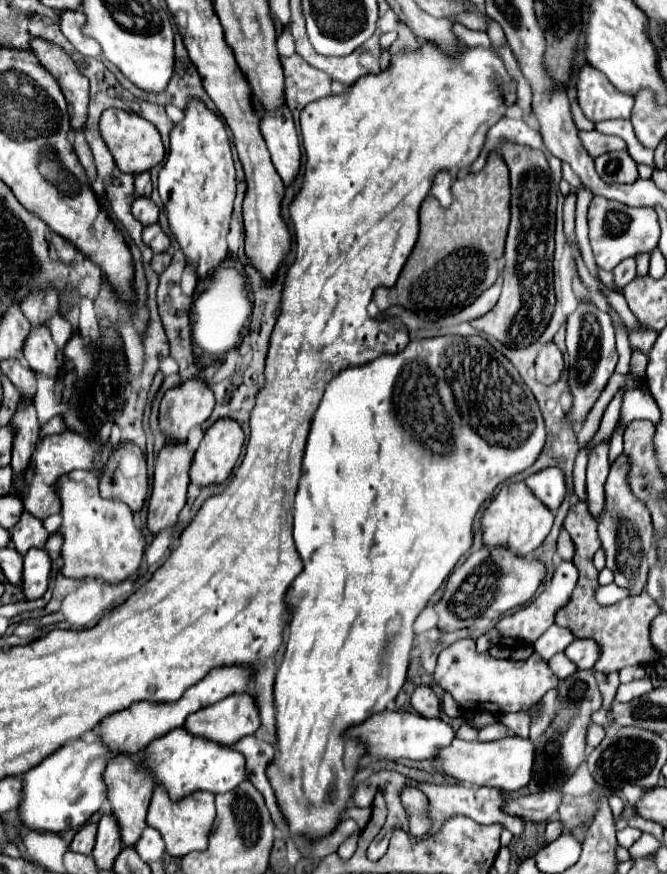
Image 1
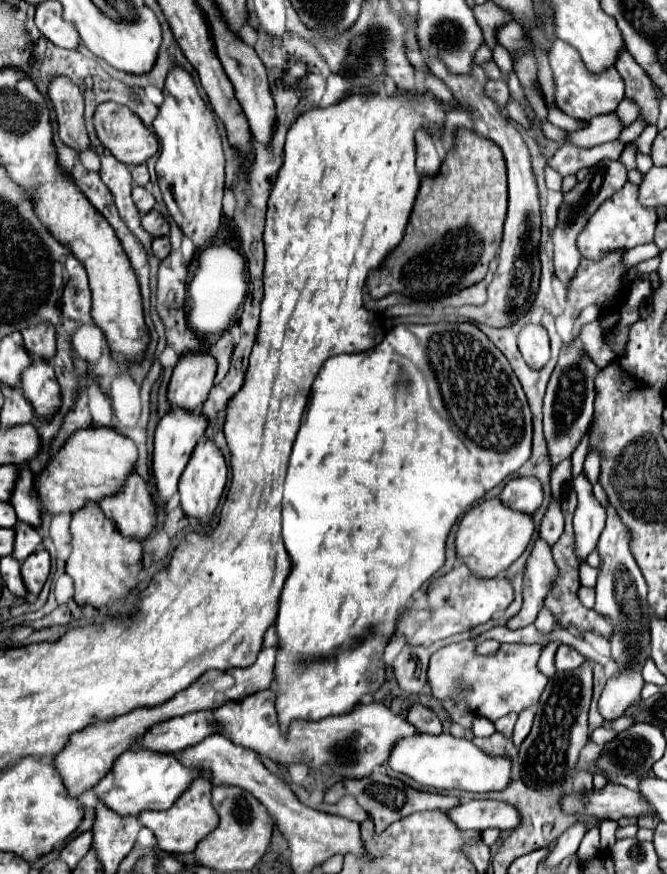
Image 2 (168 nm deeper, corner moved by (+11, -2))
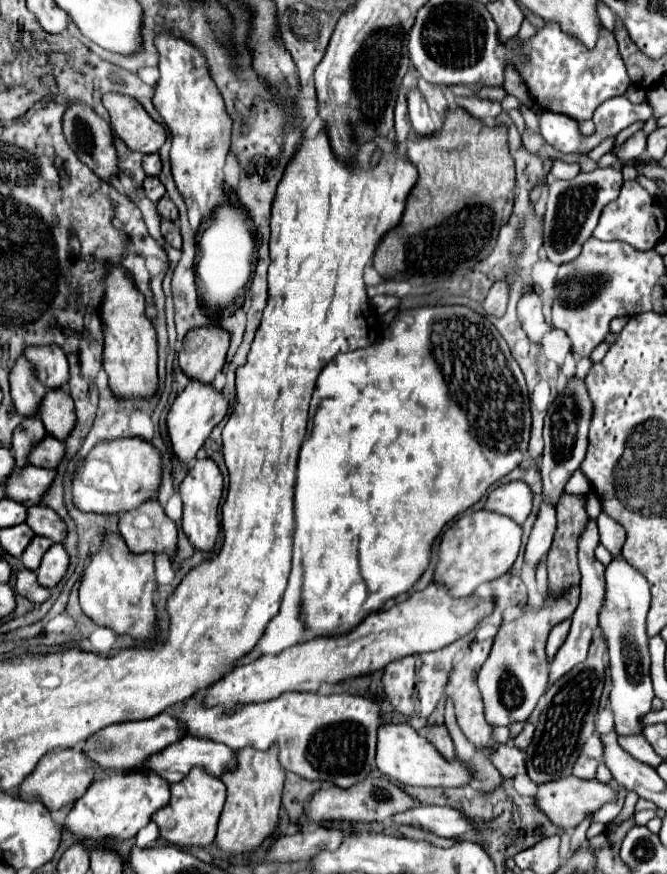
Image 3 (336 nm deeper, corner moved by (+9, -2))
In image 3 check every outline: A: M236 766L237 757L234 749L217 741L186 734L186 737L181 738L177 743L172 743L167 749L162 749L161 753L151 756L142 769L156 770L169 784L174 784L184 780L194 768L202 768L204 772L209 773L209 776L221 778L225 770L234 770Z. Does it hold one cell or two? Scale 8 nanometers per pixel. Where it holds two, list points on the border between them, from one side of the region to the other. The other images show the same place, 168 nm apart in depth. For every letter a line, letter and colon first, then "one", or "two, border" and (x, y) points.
A: one

